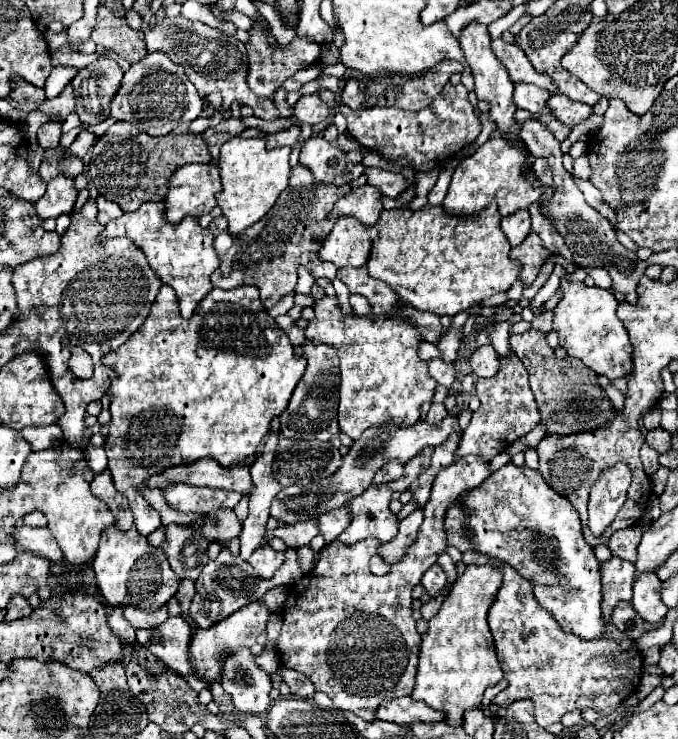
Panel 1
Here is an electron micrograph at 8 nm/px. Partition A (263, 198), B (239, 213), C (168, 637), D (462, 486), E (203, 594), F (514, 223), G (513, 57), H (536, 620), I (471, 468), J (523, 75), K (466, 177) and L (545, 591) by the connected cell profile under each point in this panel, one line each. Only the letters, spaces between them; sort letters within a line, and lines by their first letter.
A B
C
D I
E
F
G J
H
K
L

